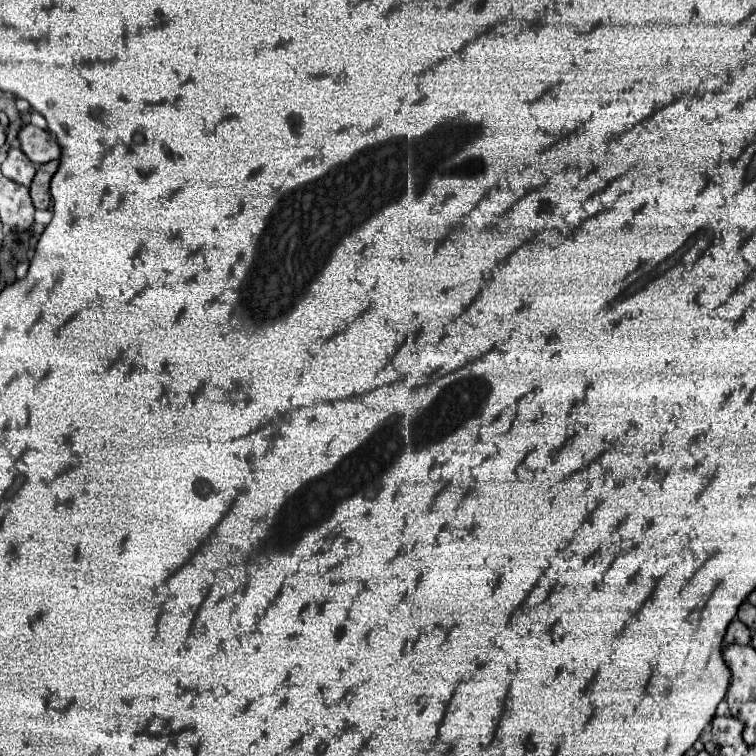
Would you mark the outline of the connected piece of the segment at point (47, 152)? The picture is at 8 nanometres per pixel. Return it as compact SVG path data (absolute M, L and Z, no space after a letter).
M26 124L26 126L18 132L18 140L20 140L22 152L24 152L24 154L30 158L30 162L34 162L36 166L60 158L60 146L58 146L58 142L52 138L52 134L48 134L48 132L42 130L42 128L36 128L36 126L32 126L32 124Z

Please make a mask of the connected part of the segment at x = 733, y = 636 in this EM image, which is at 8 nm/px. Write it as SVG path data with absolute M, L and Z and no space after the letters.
M732 620L724 636L724 642L726 644L750 644L750 632L740 620Z

